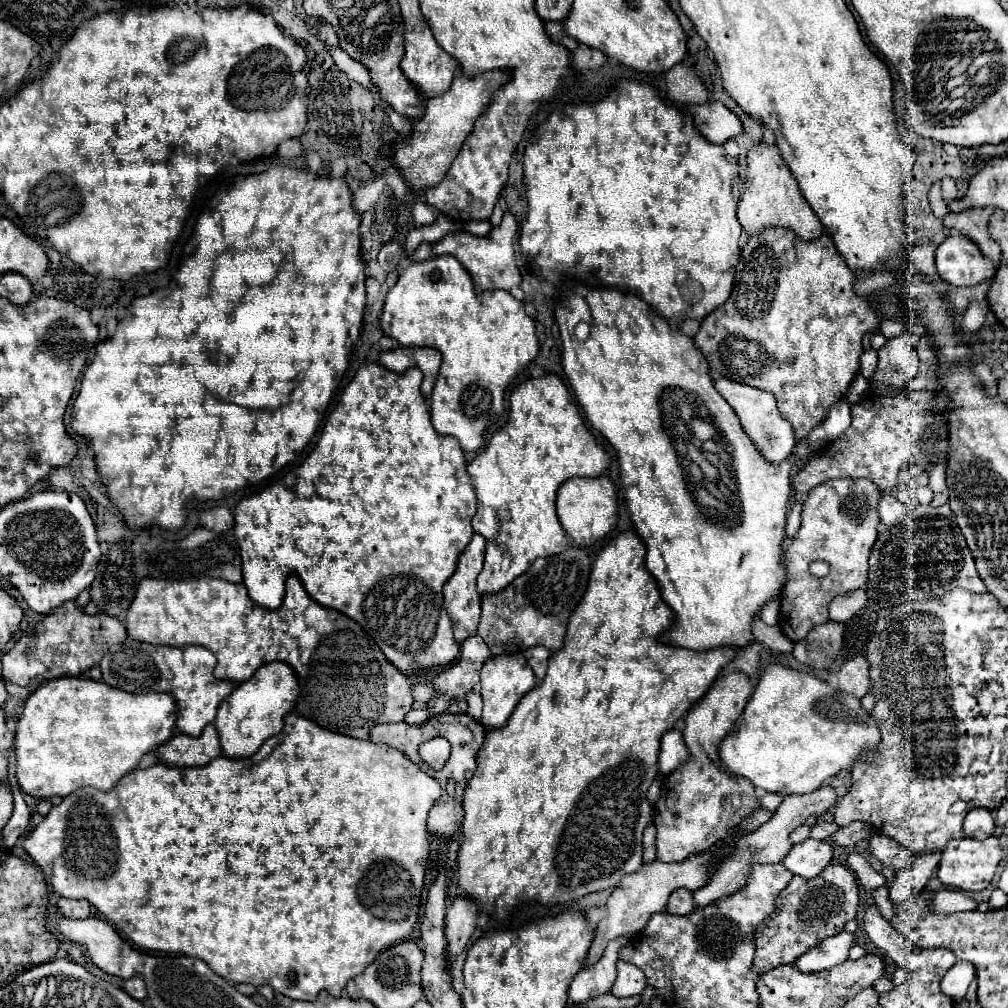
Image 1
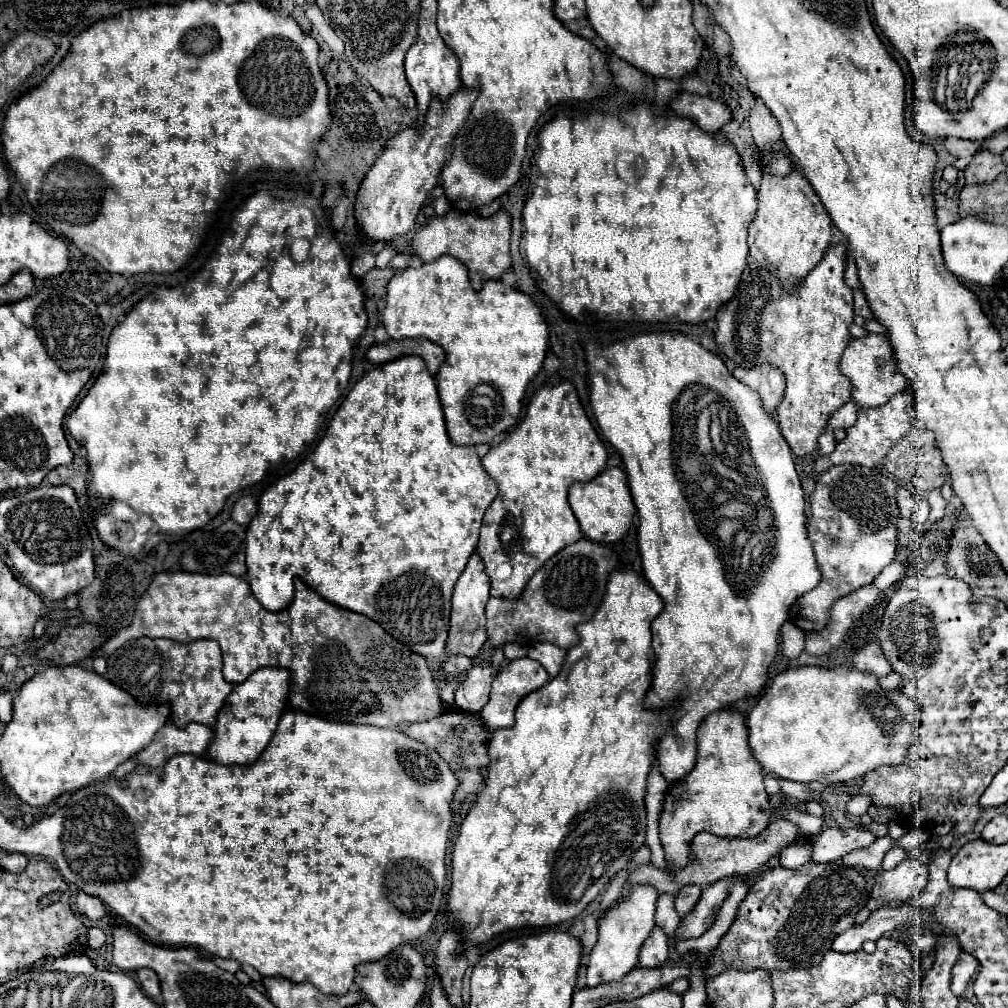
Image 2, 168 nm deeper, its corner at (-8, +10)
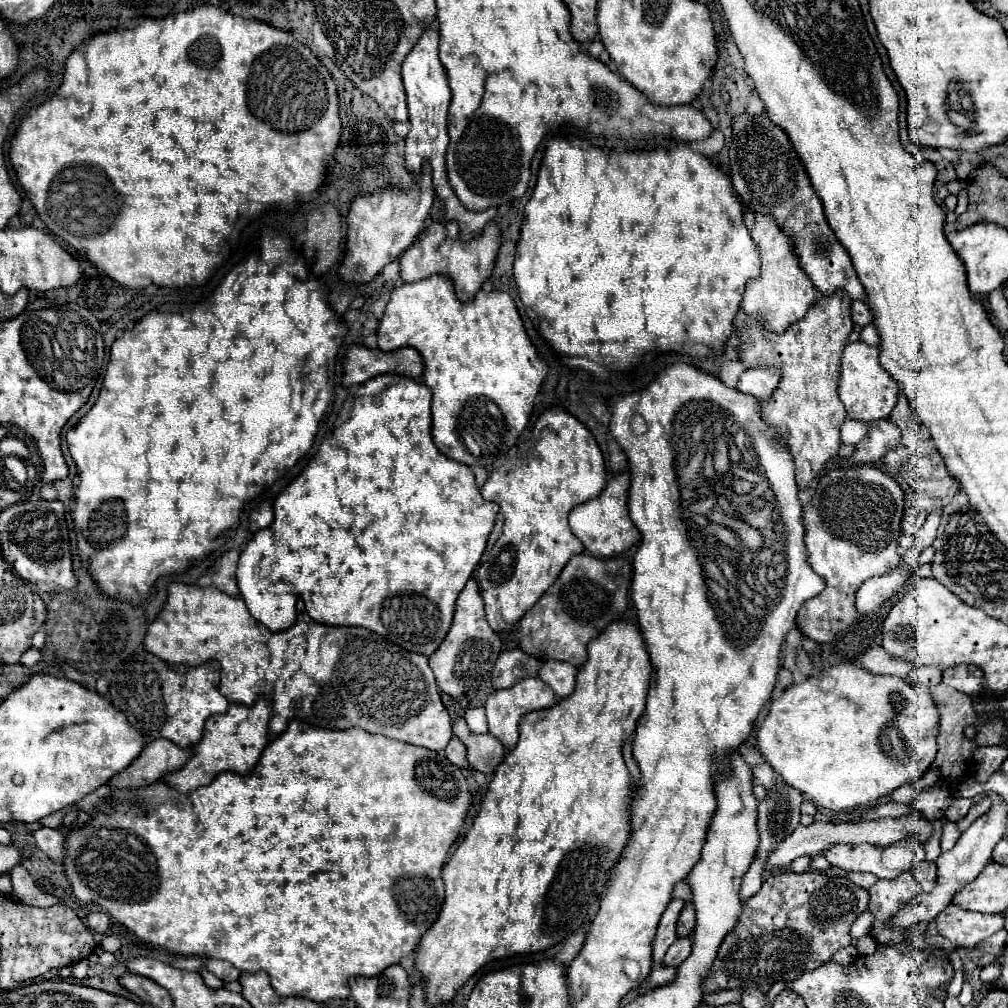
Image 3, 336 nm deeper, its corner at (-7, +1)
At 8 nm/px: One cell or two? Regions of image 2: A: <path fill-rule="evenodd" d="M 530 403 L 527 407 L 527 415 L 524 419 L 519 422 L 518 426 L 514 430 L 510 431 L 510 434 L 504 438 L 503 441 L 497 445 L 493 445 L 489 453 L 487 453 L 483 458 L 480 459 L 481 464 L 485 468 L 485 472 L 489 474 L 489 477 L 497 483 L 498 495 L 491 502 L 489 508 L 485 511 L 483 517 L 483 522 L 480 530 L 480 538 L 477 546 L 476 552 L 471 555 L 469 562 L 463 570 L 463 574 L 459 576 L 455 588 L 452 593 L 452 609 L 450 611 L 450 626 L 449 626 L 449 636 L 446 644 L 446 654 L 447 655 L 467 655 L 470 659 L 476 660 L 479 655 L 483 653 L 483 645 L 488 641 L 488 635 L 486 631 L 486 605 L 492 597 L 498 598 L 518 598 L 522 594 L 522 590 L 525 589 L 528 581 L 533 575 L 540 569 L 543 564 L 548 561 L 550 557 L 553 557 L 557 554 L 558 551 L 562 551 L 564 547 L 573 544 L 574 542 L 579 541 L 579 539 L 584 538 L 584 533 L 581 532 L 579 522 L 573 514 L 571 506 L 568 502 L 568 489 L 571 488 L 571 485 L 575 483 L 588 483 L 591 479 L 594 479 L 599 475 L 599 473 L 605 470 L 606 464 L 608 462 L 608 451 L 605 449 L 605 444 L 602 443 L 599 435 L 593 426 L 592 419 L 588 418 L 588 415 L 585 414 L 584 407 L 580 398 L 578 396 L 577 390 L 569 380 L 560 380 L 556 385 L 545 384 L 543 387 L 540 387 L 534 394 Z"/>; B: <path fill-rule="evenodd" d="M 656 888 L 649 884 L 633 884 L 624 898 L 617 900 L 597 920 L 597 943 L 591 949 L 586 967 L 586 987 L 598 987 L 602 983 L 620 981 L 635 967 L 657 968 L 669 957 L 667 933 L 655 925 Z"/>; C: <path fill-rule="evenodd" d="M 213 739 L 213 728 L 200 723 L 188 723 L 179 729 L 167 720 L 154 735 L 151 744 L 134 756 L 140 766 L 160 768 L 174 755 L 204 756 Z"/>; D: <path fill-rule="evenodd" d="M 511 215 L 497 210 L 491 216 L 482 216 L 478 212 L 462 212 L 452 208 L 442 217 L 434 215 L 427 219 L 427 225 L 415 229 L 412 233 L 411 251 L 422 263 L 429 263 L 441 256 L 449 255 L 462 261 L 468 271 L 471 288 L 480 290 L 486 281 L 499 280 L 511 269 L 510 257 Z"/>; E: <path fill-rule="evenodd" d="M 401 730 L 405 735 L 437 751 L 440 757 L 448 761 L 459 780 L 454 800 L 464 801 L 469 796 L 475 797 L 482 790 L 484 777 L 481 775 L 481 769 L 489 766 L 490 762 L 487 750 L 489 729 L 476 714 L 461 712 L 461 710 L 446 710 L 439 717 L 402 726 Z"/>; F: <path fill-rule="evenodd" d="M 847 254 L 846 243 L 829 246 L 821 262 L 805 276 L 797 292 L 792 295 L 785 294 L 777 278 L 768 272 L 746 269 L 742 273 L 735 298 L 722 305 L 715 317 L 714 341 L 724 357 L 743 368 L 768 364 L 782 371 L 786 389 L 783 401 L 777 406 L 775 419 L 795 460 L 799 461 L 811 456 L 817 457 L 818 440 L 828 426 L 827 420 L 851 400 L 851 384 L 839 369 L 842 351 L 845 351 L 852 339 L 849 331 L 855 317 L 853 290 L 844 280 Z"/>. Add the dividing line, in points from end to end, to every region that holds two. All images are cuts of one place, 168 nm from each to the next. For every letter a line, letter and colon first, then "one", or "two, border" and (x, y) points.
A: two, border (476, 551), (482, 561), (484, 572), (488, 576), (490, 595)
B: two, border (655, 925), (639, 949), (638, 965)
C: one
D: one
E: one
F: one

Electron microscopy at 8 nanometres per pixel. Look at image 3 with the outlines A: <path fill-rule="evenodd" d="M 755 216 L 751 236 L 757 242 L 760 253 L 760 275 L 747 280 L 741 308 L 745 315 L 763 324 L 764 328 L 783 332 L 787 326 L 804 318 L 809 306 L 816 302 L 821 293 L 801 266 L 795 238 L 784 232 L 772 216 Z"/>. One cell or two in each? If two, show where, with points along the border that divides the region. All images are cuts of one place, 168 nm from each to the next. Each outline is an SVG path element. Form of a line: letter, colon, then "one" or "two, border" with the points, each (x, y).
A: one

